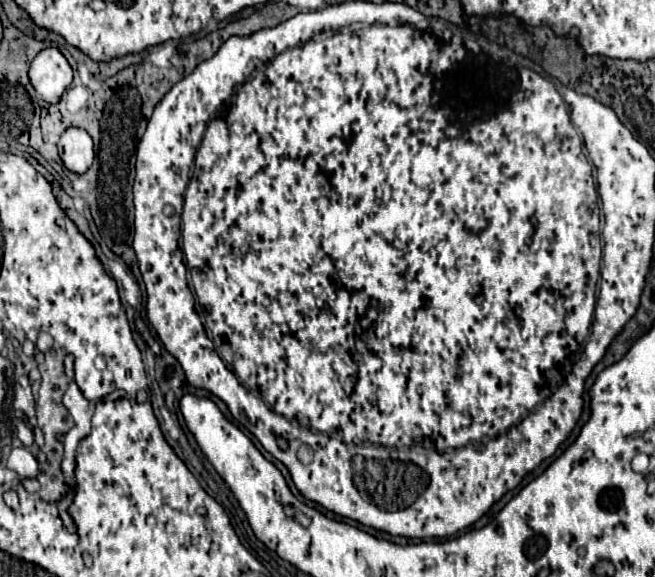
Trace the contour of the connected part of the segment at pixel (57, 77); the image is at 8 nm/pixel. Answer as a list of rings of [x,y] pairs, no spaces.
[[[45,48],[31,62],[29,80],[45,102],[57,104],[73,80],[73,70],[57,48]]]

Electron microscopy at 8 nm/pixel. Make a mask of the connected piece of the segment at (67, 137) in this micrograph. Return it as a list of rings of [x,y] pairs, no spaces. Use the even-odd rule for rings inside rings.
[[[69,128],[59,138],[59,156],[67,170],[75,174],[85,174],[95,159],[91,136],[81,128]]]

